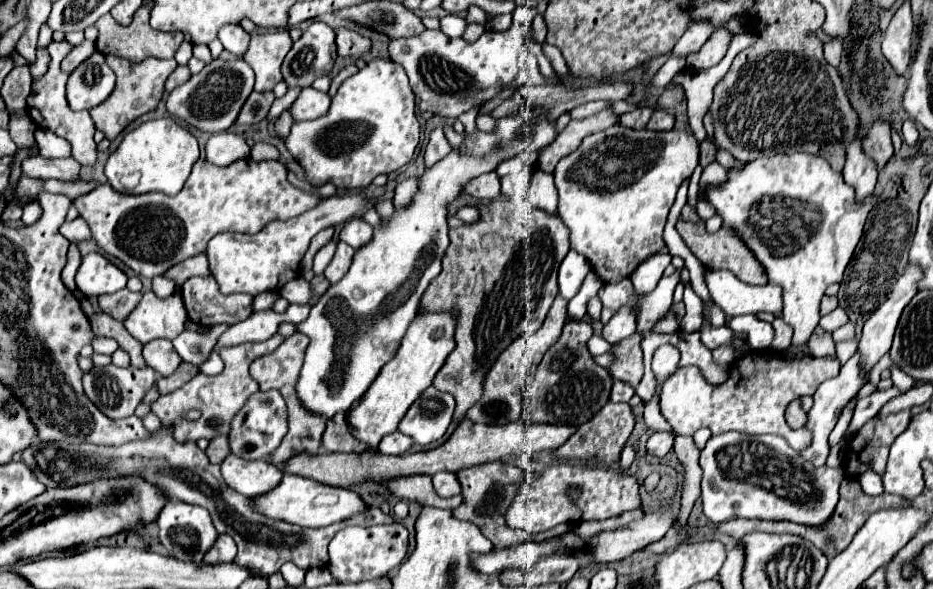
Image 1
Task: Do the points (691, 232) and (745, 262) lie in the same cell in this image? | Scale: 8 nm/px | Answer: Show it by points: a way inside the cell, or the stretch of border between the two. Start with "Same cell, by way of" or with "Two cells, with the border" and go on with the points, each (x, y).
Same cell, by way of (730, 253)

